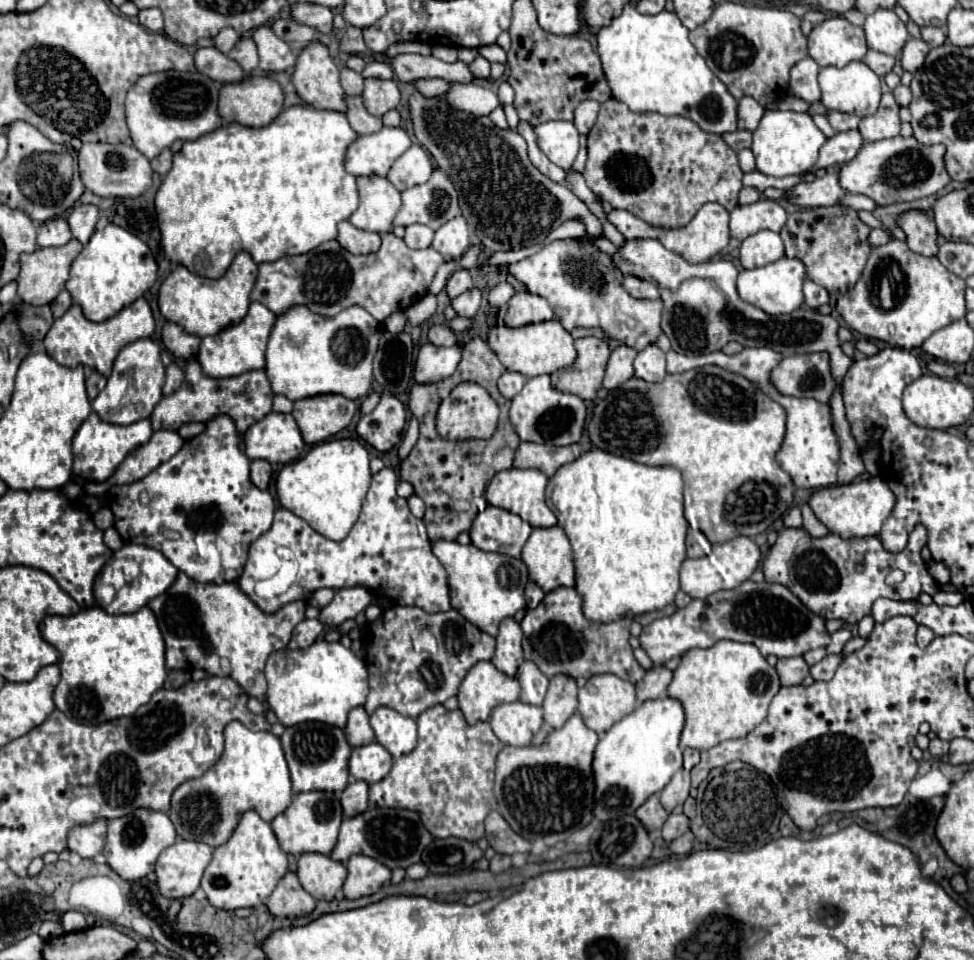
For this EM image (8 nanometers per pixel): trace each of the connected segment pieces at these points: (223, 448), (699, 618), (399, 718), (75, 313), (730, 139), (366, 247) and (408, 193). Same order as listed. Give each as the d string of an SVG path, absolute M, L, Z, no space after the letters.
M217 416L207 422L205 432L187 440L171 460L159 464L139 482L111 486L107 504L113 510L115 528L123 540L163 550L171 564L195 582L221 584L237 580L241 566L229 570L223 566L217 538L211 534L221 534L221 540L239 544L245 556L247 546L271 528L275 512L271 494L259 490L249 480L249 458L239 450L237 434L231 418Z
M747 580L739 588L729 592L721 590L717 594L707 596L707 600L693 598L683 610L677 610L671 616L657 618L649 626L645 626L639 640L641 648L649 654L653 664L659 666L671 658L681 656L689 648L709 648L719 640L753 642L763 656L801 656L807 650L827 646L829 634L825 630L825 620L805 608L801 600L793 596L791 590L783 584L757 584Z
M379 708L371 716L371 728L375 732L375 740L387 748L393 758L409 754L417 744L415 720L393 708Z
M145 298L135 300L133 304L125 306L121 312L117 312L113 318L107 318L99 324L87 320L83 316L81 308L77 304L73 304L71 310L67 310L67 314L63 314L63 318L57 318L53 322L43 344L45 344L47 354L67 368L75 368L75 366L83 364L83 366L97 370L103 376L109 376L113 360L117 358L119 350L129 342L135 342L139 338L149 338L153 334L153 330L155 330L155 320L153 320L151 308L145 302Z
M735 130L735 132L729 132L729 134L723 134L723 140L725 140L735 152L739 152L739 150L751 146L751 132L749 132L749 130Z
M343 220L339 224L339 236L337 242L349 250L351 254L371 254L375 250L379 250L381 246L381 238L375 232L365 232L355 228L351 222Z
M435 170L425 184L407 188L401 198L401 208L393 220L399 226L419 222L437 230L461 212L457 190L443 170Z

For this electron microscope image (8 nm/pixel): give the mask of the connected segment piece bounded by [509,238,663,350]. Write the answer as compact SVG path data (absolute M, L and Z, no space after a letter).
M571 238L555 240L555 242L547 244L535 256L529 256L529 258L517 262L517 264L511 264L509 270L527 288L527 292L539 294L551 304L551 308L555 312L555 318L563 324L563 328L567 332L571 332L577 326L601 328L603 332L607 332L609 338L619 340L619 342L635 348L635 350L643 350L645 346L653 344L657 340L657 336L661 334L661 326L659 326L661 306L663 306L661 300L637 300L637 298L629 296L623 290L623 274L615 268L611 256L599 252L595 246L579 244Z

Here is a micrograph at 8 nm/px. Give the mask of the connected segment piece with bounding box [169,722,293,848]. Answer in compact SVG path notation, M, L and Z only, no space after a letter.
M231 722L225 728L225 750L219 762L203 776L175 788L169 818L179 838L217 848L229 840L243 812L255 810L265 822L271 822L291 804L291 796L289 768L281 740L271 732L253 732L241 722Z

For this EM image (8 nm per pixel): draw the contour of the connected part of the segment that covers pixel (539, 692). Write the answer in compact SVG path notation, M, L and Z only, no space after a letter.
M523 662L517 670L515 676L521 684L521 702L531 702L535 706L541 706L545 700L545 692L547 692L547 676L541 674L541 670L533 664L533 662Z

